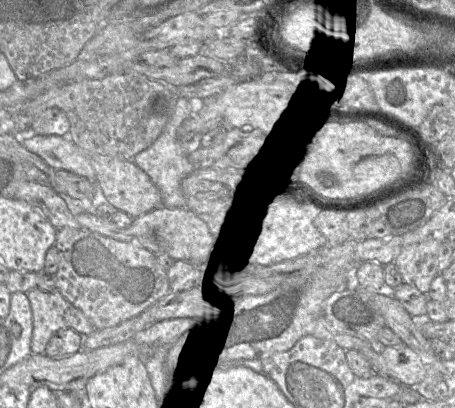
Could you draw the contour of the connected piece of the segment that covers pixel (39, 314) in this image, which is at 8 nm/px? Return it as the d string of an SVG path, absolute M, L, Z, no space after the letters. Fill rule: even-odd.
M38 288L27 292L32 317L32 354L44 354L50 338L60 329L73 329L82 336L96 329L90 320L57 290L42 291Z

